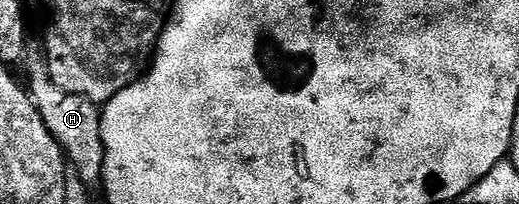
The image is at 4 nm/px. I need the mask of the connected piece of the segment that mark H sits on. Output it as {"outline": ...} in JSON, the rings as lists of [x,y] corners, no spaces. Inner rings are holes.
{"outline":[[[31,50],[24,60],[25,67],[26,75],[30,78],[30,100],[36,105],[44,125],[48,125],[48,133],[52,133],[52,137],[56,137],[56,141],[62,146],[62,154],[65,155],[73,174],[87,185],[101,184],[106,150],[102,140],[102,112],[99,104],[83,95],[73,95],[60,89],[60,85],[52,81],[50,66],[46,64],[45,50]]]}

